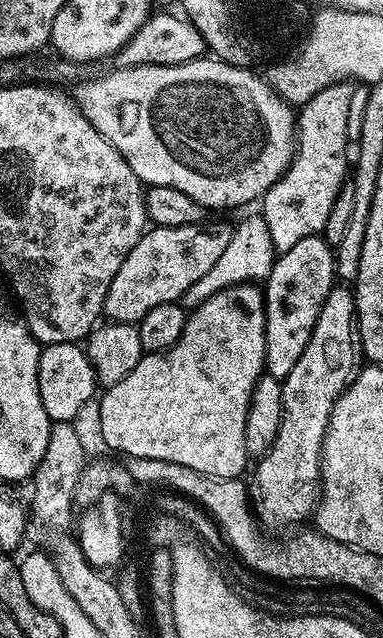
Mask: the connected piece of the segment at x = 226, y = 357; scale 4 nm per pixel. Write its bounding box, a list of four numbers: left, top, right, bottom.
[99,283,266,480]

